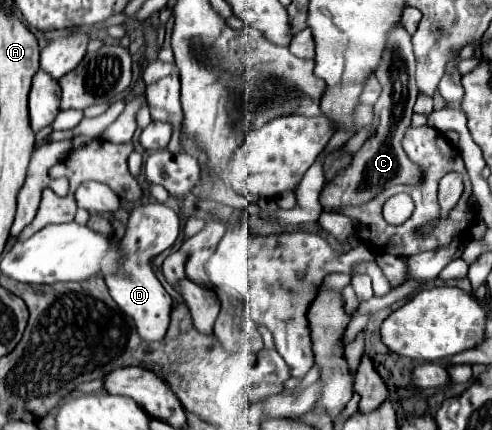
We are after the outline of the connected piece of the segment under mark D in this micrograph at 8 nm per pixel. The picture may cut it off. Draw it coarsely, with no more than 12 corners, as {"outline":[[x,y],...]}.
{"outline":[[161,203],[133,207],[105,279],[141,339],[163,339],[171,297],[151,261],[181,231]]}

